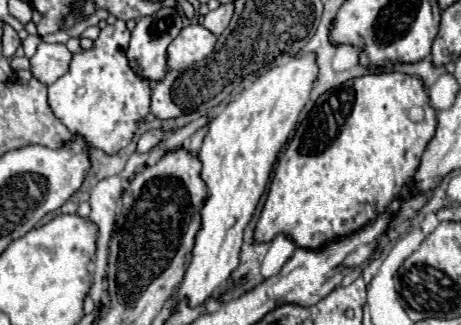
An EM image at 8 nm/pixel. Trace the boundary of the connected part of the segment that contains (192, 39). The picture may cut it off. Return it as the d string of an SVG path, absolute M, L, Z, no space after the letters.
M200 23L188 25L180 31L180 35L168 45L168 69L188 69L196 61L208 57L214 49L216 35L210 33Z

